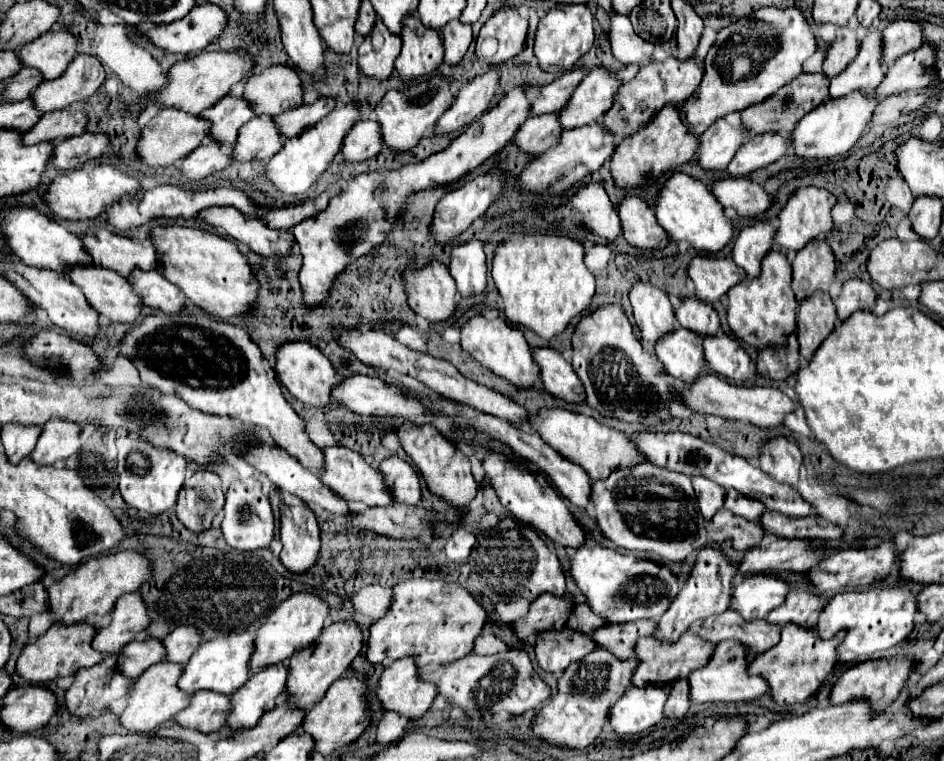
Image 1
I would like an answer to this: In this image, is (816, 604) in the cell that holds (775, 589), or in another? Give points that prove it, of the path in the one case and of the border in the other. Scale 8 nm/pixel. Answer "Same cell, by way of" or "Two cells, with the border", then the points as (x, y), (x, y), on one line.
Two cells, with the border (764, 621), (767, 618), (767, 615), (772, 610), (779, 608), (784, 603), (784, 600), (786, 600), (786, 598), (789, 596), (789, 593), (792, 589)

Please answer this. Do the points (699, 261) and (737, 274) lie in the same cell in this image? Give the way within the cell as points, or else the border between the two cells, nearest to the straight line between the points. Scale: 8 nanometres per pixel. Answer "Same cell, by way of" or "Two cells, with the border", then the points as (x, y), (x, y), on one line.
Same cell, by way of (725, 272)

